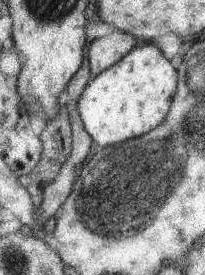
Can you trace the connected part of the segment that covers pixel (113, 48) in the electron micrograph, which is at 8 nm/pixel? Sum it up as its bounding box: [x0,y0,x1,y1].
[87,31,135,78]

